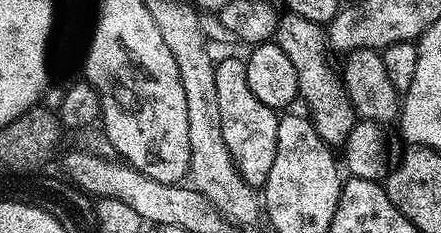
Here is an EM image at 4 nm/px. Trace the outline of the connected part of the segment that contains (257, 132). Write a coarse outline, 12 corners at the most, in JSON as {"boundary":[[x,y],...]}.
{"boundary":[[217,63],[226,150],[245,182],[263,189],[280,116],[258,102],[246,66]]}

